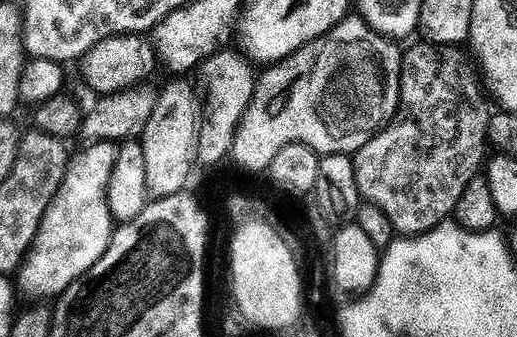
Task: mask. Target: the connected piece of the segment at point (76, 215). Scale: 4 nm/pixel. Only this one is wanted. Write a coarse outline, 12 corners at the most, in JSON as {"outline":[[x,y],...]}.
{"outline":[[114,141],[70,159],[47,210],[21,289],[59,294],[84,277],[71,266],[107,250],[91,230],[107,226],[103,182],[111,183]]}

